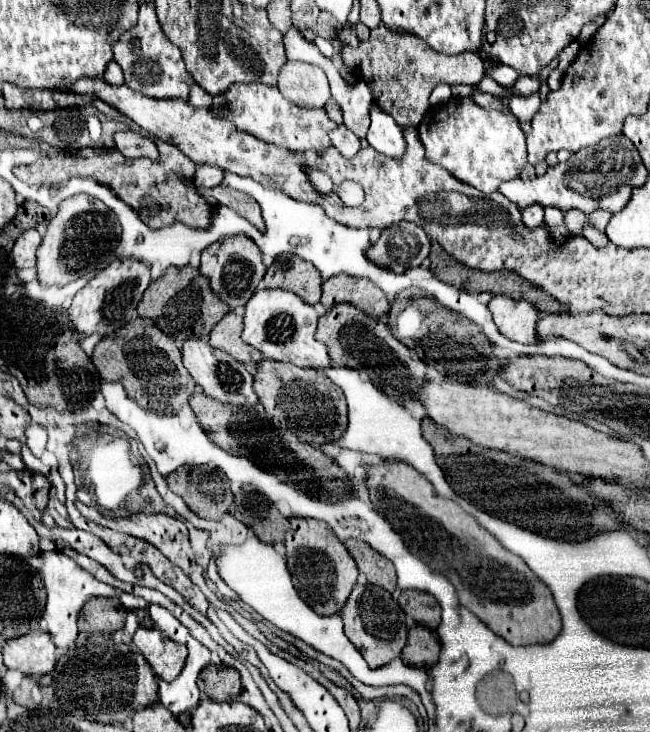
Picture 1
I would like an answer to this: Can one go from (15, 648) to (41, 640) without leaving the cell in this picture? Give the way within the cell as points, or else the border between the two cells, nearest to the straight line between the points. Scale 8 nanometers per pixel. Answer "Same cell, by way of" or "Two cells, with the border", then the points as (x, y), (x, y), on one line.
Same cell, by way of (28, 640)

